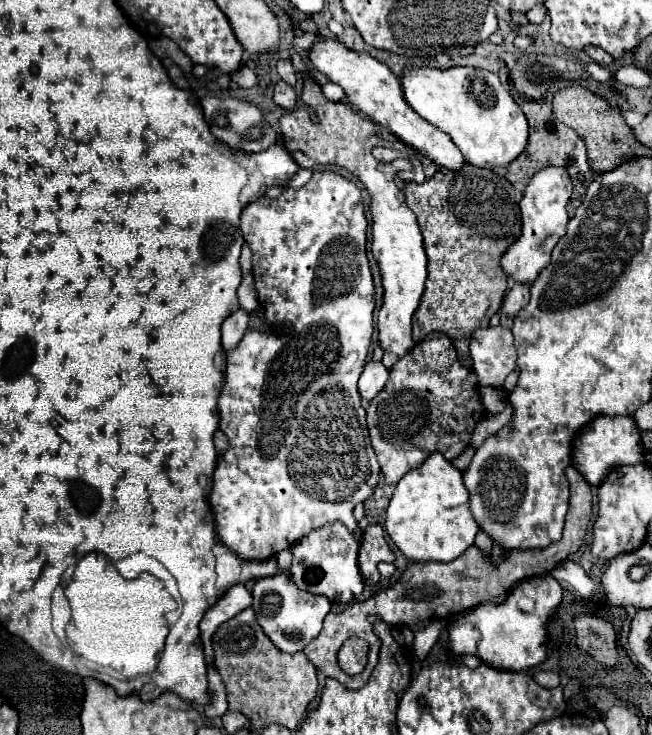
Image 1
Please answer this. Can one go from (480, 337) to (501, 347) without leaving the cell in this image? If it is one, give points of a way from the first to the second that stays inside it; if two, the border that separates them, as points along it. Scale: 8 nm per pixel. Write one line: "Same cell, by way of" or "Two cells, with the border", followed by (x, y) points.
Same cell, by way of (491, 344)

